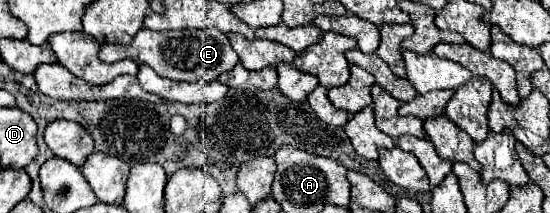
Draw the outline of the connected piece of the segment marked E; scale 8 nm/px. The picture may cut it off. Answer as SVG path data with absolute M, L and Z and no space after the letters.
M141 28L141 32L133 38L129 46L119 44L103 44L99 50L99 58L107 64L119 60L135 60L137 64L151 66L159 76L179 82L203 82L217 80L223 72L231 72L239 64L235 50L229 44L229 38L217 28L211 30L165 30L155 32L149 28Z

